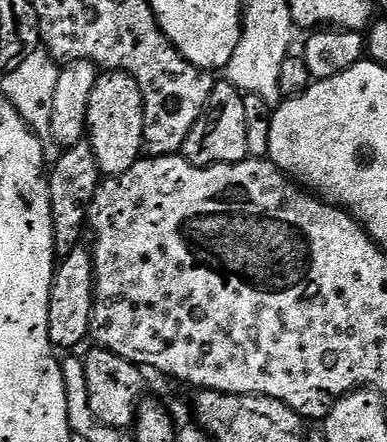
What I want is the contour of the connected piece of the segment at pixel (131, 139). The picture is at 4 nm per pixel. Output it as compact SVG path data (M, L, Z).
M104 71L89 94L86 139L97 158L97 166L104 177L116 176L129 170L144 155L143 91L127 72Z

